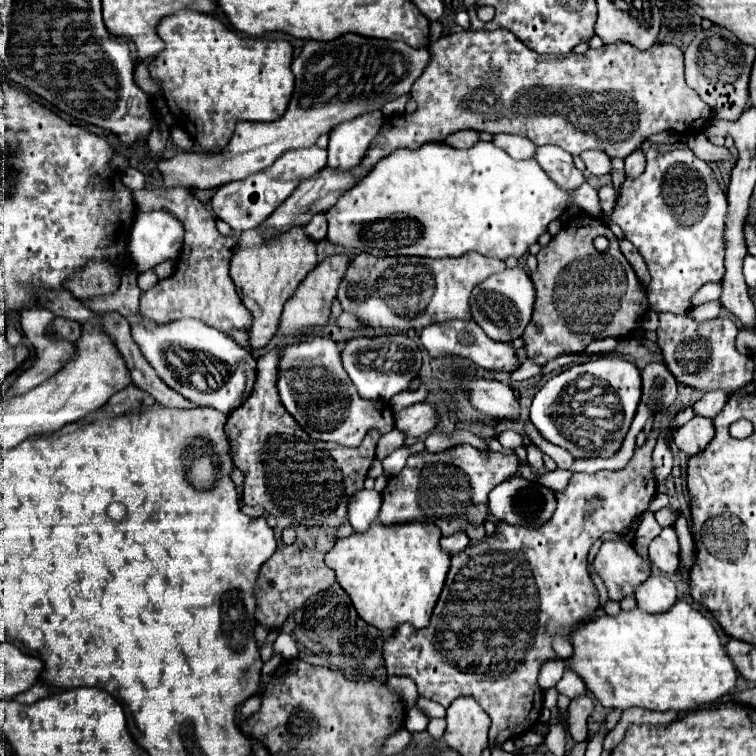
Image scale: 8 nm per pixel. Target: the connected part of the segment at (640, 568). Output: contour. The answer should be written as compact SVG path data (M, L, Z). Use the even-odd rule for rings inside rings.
M623 536L603 542L593 566L603 578L609 598L617 602L623 596L633 594L635 588L651 574L651 564L645 562L633 544L623 540Z

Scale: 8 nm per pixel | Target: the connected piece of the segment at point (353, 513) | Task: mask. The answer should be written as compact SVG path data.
M359 490L347 504L349 524L355 532L365 532L373 520L377 520L381 508L381 494L375 490Z

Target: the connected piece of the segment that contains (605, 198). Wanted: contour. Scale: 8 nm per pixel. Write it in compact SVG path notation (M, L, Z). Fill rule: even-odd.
M613 184L601 186L601 188L599 188L599 198L601 198L603 210L609 210L609 214L611 214L611 210L613 210L613 206L615 206L615 200L617 200L617 194L615 194Z

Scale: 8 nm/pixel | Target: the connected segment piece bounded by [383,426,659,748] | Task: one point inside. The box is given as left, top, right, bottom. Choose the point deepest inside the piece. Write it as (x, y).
(504, 599)

